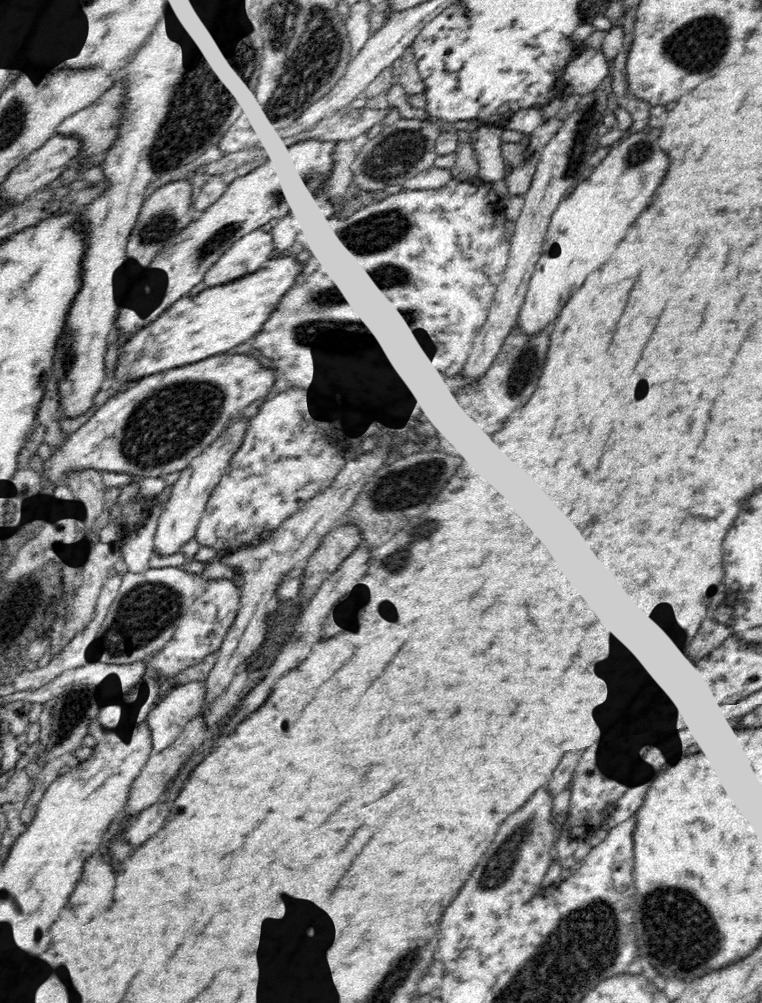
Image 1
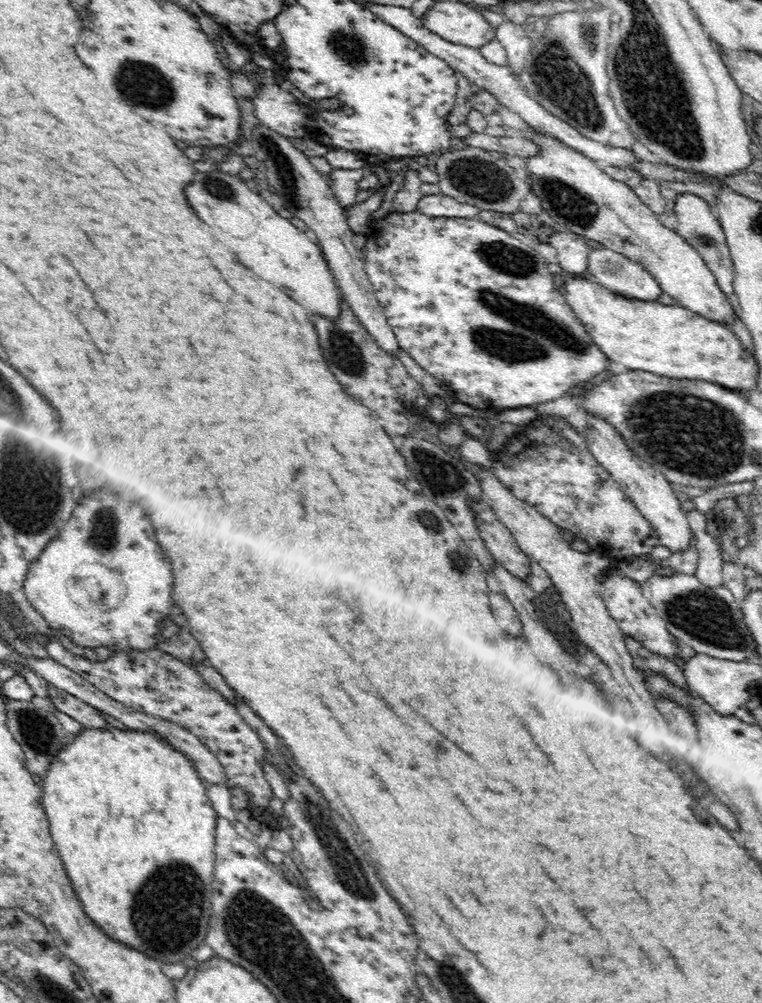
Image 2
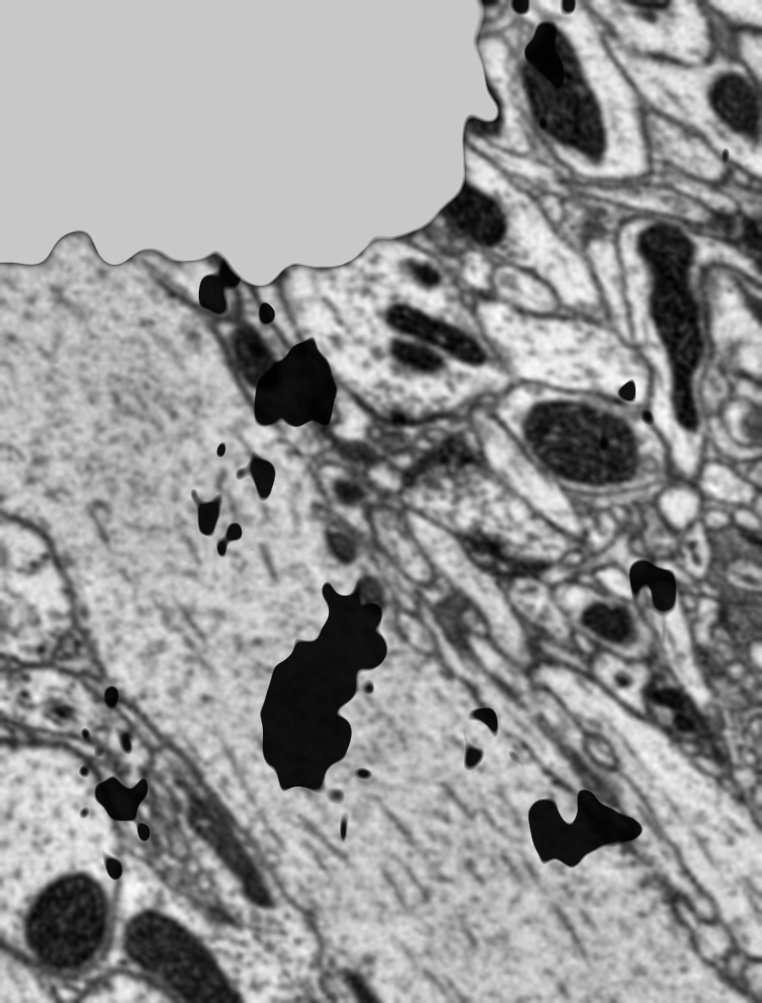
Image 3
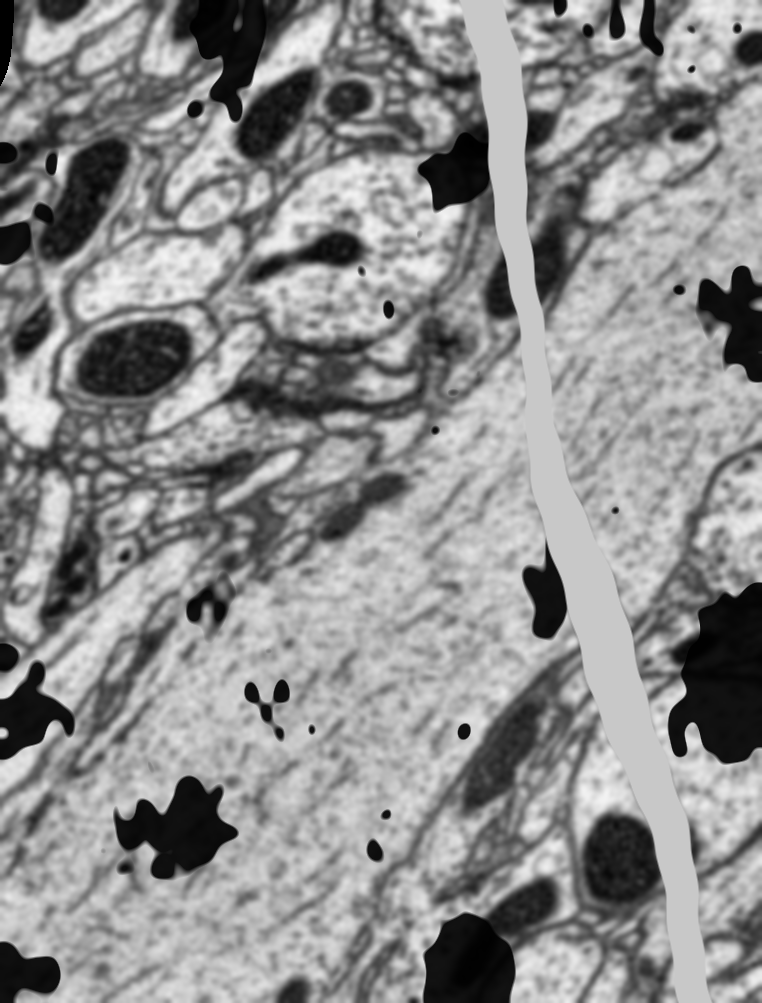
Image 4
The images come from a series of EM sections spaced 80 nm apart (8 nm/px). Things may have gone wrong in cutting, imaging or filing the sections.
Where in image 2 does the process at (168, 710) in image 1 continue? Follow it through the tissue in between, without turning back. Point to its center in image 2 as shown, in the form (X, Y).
(684, 731)

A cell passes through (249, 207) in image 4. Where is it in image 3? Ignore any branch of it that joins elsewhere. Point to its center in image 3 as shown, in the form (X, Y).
(477, 271)

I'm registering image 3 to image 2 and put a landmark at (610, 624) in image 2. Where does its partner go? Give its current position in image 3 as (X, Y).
(511, 627)

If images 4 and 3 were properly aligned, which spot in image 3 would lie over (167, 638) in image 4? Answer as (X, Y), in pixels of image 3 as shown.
(562, 747)

